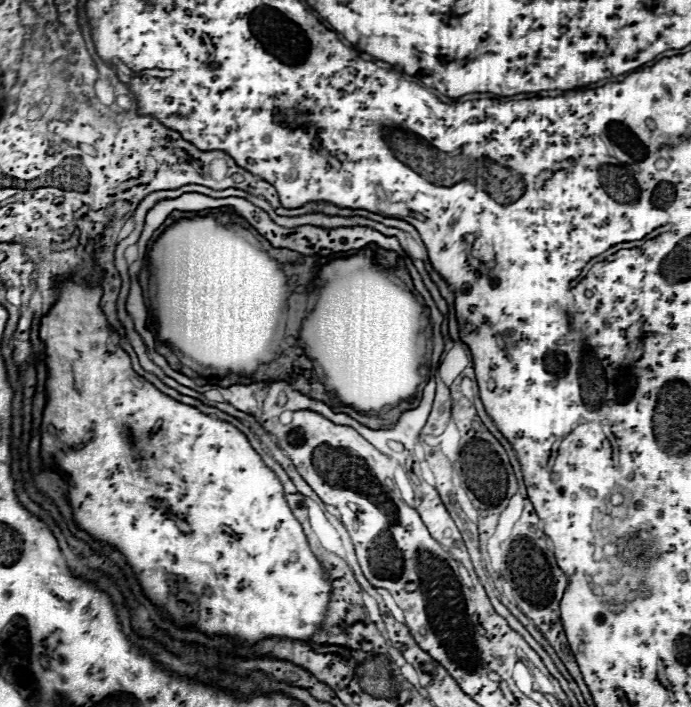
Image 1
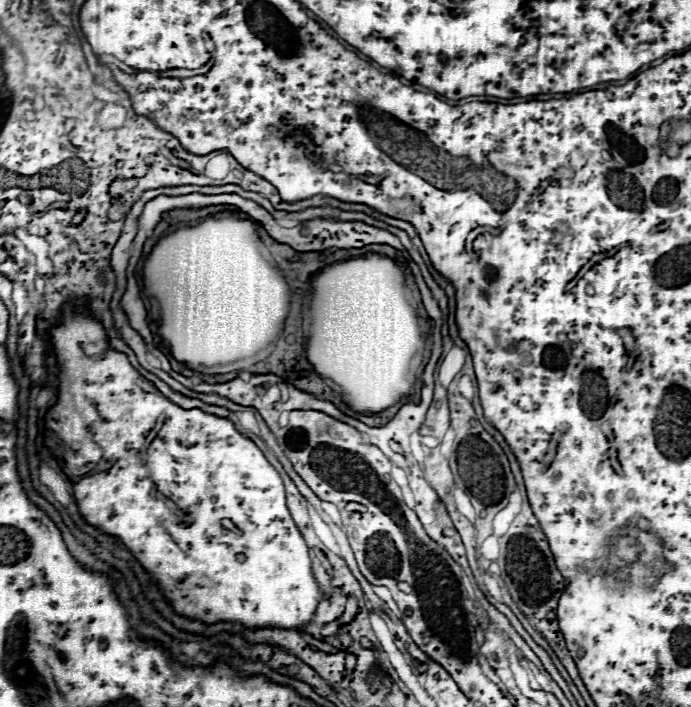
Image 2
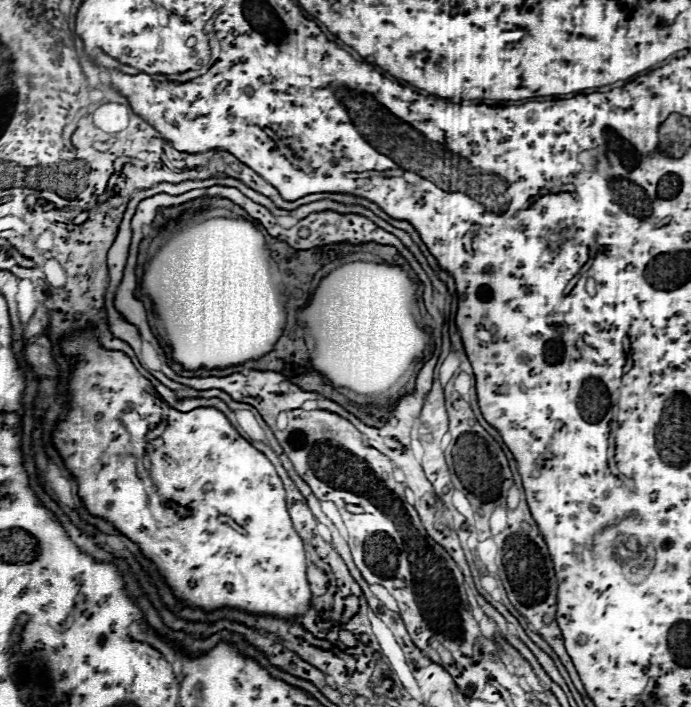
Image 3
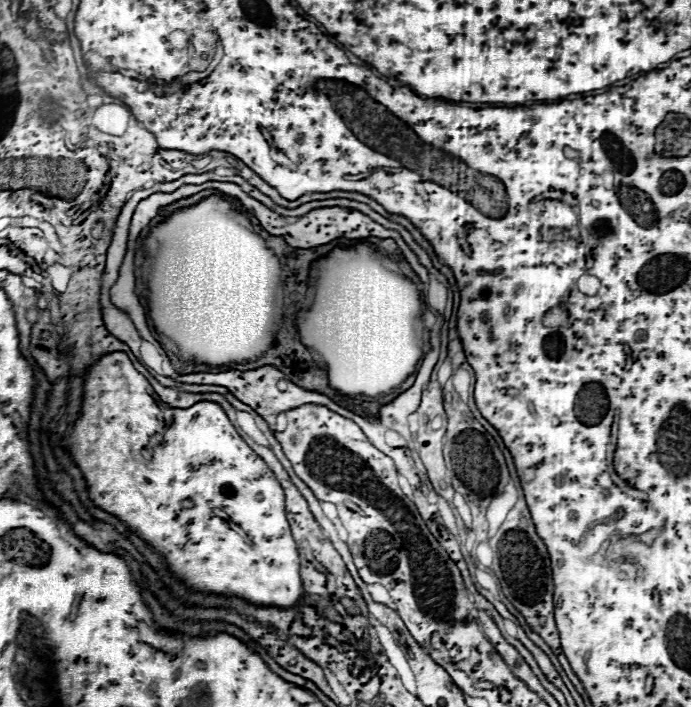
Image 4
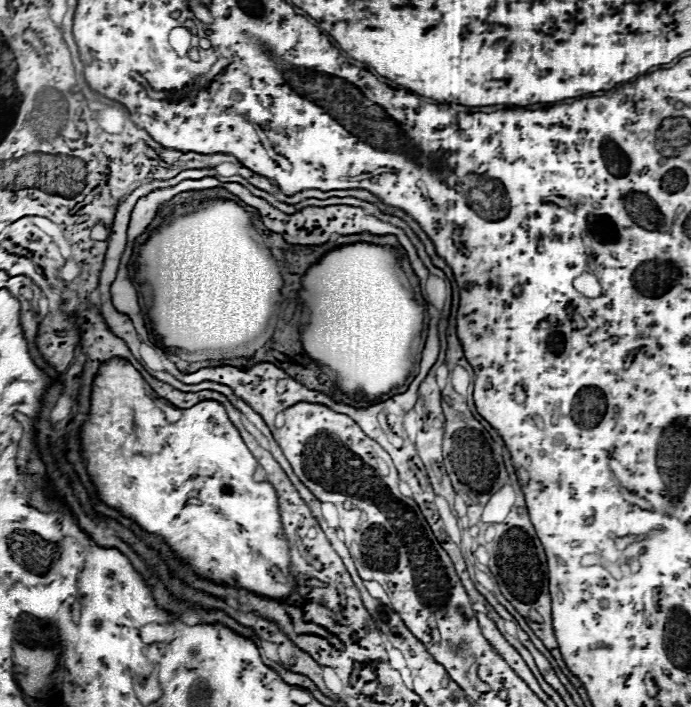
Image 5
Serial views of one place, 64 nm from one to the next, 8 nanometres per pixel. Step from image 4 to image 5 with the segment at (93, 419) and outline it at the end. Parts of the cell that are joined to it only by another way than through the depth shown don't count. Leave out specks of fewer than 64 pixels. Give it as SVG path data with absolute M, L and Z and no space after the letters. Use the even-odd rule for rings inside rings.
M112 358L100 366L92 384L90 414L80 428L82 458L98 498L146 532L162 538L196 576L214 584L244 588L262 598L286 600L296 592L296 578L290 572L290 546L280 520L278 492L268 480L254 480L260 464L228 420L224 406L204 400L192 408L180 408L176 422L166 420L164 408L174 406L158 398L128 360Z

